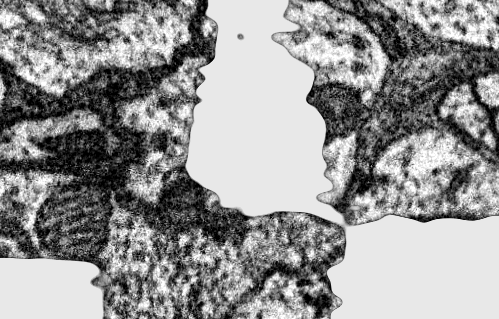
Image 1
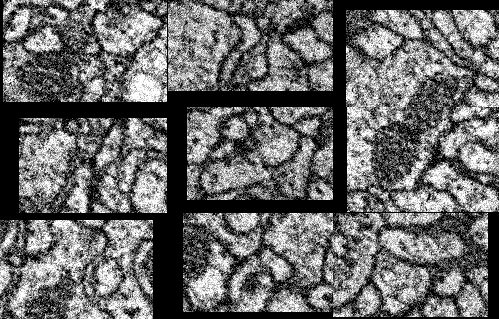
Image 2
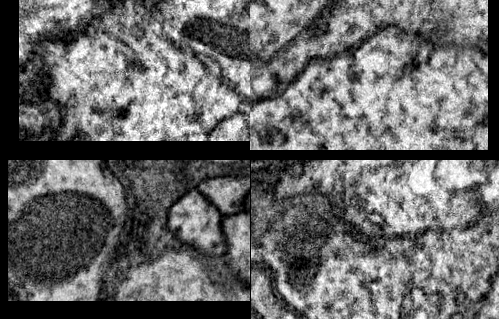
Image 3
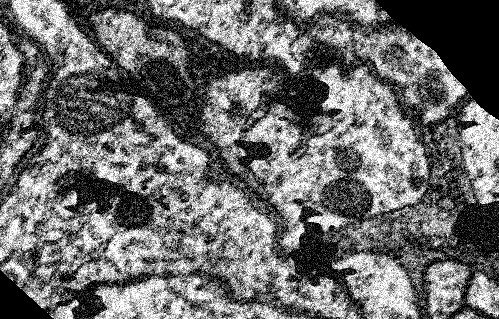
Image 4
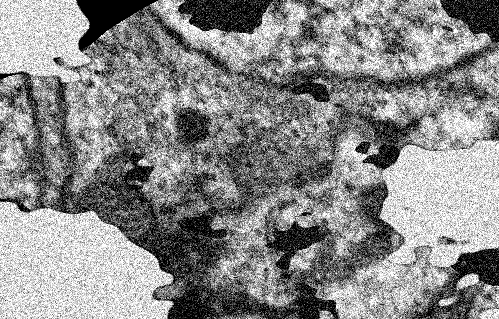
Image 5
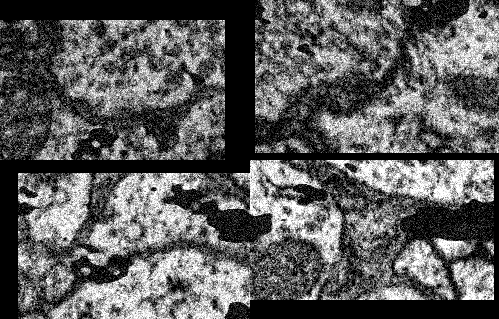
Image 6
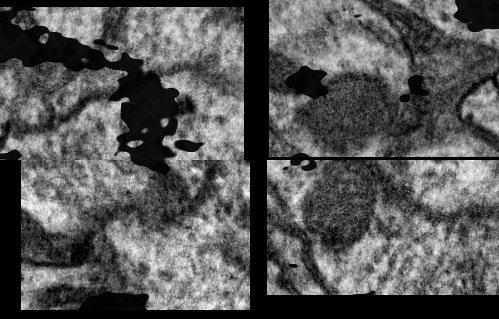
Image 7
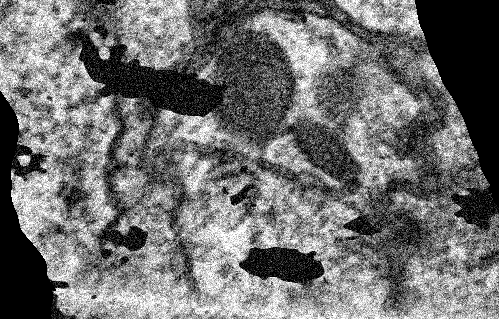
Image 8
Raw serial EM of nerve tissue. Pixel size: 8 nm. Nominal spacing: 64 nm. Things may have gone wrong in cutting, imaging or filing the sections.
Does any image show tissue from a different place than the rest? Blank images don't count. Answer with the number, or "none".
2

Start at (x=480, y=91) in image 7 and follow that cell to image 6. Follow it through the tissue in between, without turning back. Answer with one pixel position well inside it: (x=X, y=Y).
(x=418, y=260)

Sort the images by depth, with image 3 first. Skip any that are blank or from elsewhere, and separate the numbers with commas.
3, 8, 7, 6, 1, 5, 4

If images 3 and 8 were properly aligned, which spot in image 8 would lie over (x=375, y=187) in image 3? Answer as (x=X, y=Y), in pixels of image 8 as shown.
(x=248, y=288)

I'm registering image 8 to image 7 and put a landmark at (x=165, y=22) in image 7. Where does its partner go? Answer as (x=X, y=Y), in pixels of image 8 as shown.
(x=166, y=26)

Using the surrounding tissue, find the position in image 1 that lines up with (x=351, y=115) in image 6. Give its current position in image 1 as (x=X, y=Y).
(x=137, y=92)

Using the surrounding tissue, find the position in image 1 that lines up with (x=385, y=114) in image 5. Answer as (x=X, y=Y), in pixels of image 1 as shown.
(x=361, y=199)

